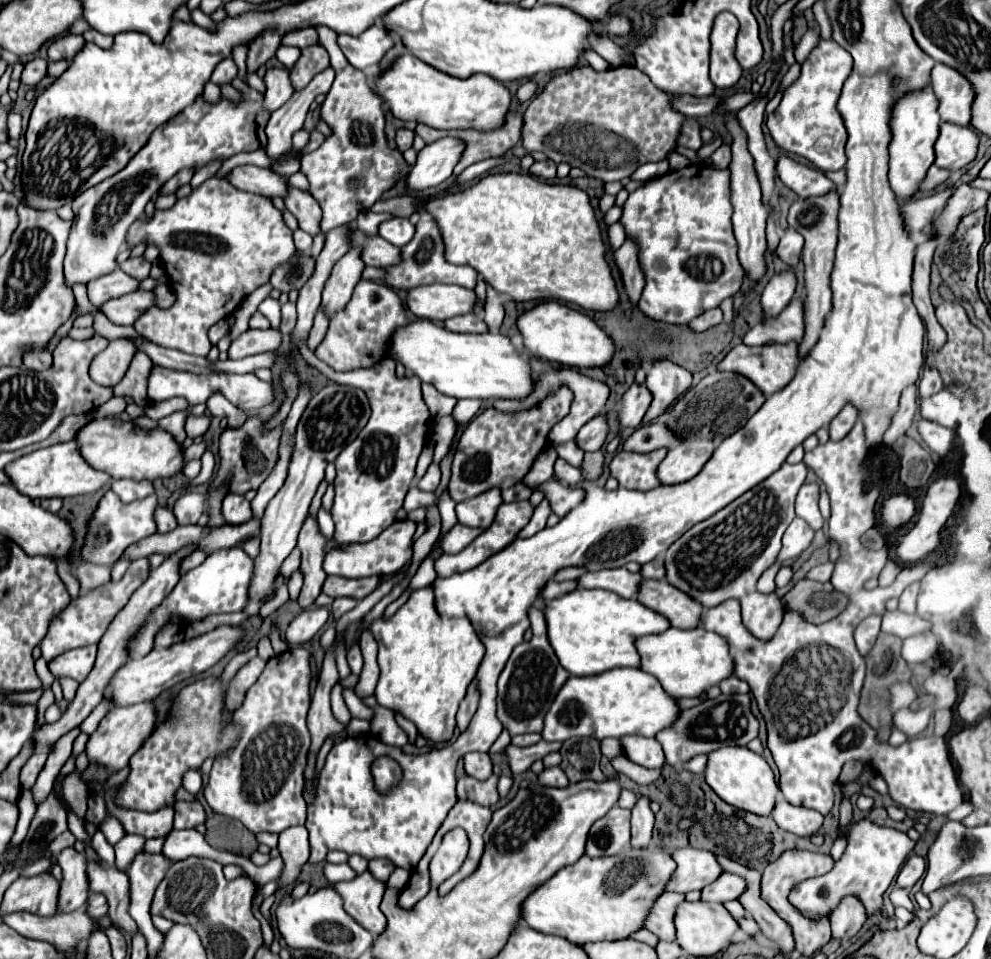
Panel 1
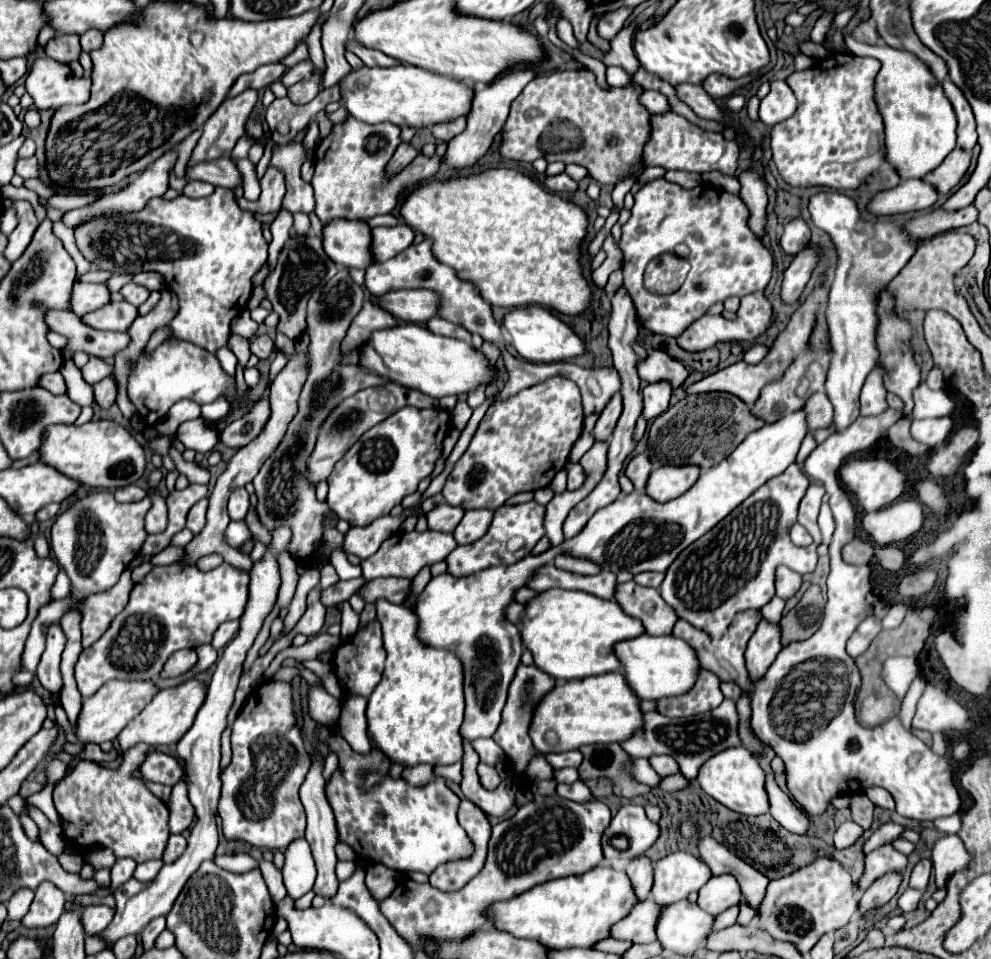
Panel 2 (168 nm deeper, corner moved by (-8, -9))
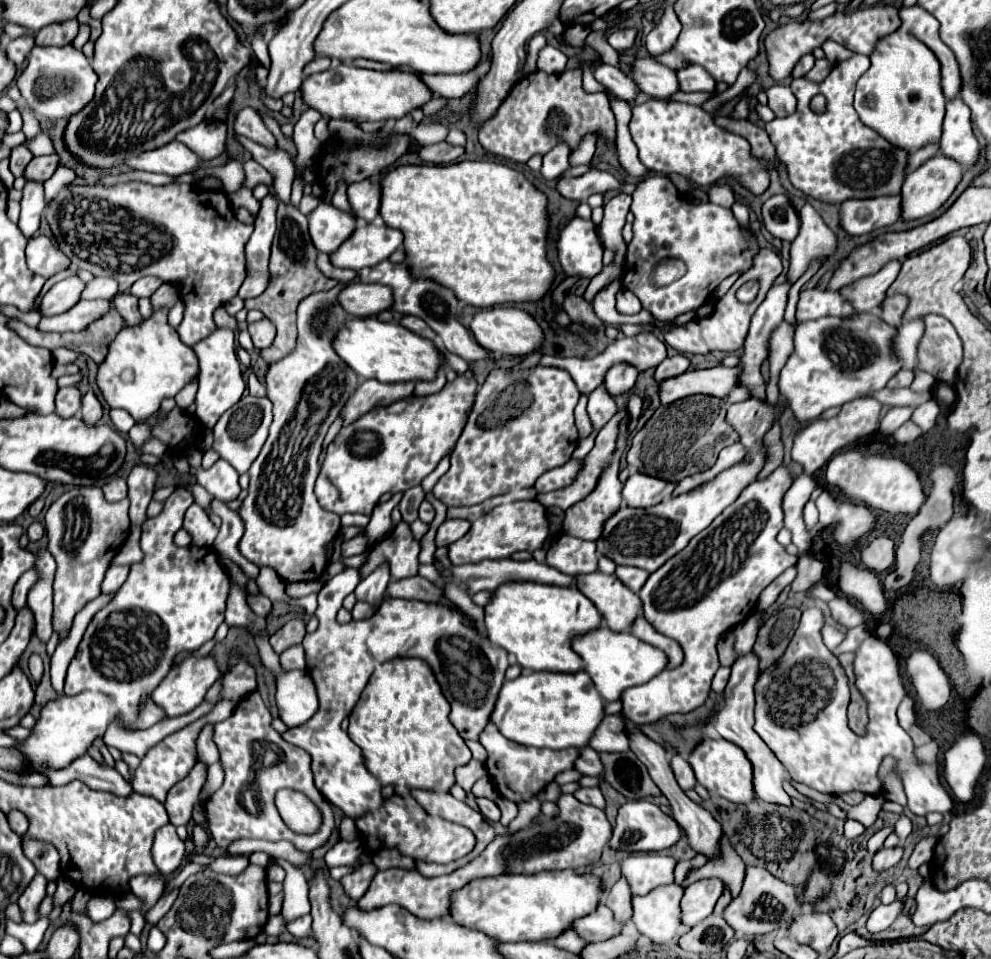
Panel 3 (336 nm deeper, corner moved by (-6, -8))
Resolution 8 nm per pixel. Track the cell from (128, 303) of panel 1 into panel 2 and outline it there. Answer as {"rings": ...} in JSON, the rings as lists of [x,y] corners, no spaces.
{"rings":[[[110,302],[104,308],[82,316],[82,320],[92,328],[114,330],[114,332],[126,332],[136,318],[138,318],[138,308],[126,302]]]}

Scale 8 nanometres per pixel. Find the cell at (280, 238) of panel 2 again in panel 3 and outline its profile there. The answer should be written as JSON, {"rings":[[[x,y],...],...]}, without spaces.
{"rings":[[[236,135],[236,141],[252,153],[254,161],[258,161],[262,167],[266,167],[268,171],[272,171],[272,175],[276,175],[276,191],[282,199],[290,199],[290,187],[294,181],[294,163],[288,151],[284,151],[282,147],[264,147],[260,143],[254,143],[242,135]]]}

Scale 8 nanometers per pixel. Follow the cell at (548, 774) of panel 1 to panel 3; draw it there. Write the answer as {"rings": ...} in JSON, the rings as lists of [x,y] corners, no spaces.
{"rings":[[[582,787],[582,789],[578,789],[574,795],[576,795],[576,799],[582,801],[582,803],[594,805],[594,807],[598,807],[598,809],[604,809],[604,807],[606,807],[606,799],[604,799],[604,795],[602,795],[602,791],[600,791],[598,787],[594,787],[594,789]]]}

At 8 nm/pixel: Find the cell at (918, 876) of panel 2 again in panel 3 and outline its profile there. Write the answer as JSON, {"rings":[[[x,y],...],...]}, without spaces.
{"rings":[[[924,837],[924,839],[920,839],[920,841],[916,843],[912,855],[910,855],[908,865],[910,865],[912,869],[918,869],[922,863],[930,861],[930,859],[932,859],[932,851],[934,851],[936,841],[938,841],[938,837]]]}

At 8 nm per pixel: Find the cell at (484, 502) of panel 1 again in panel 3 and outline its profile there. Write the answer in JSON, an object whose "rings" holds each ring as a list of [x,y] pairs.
{"rings":[[[446,519],[446,521],[438,527],[438,531],[436,531],[436,539],[434,539],[436,547],[450,545],[452,541],[460,539],[460,535],[468,533],[468,525],[470,525],[470,523],[464,521],[464,519]]]}

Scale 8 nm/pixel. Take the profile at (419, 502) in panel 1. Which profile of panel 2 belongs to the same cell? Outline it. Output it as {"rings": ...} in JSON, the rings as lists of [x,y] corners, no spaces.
{"rings":[[[446,502],[438,504],[436,508],[432,508],[426,518],[428,518],[428,528],[430,530],[440,530],[440,532],[452,532],[458,522],[462,520],[464,516],[464,510],[462,508],[454,508]]]}

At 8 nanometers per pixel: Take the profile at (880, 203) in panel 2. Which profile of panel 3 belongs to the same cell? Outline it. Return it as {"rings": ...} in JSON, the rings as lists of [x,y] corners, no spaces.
{"rings":[[[900,195],[876,199],[852,199],[840,205],[840,225],[850,235],[864,235],[888,227],[900,219]]]}

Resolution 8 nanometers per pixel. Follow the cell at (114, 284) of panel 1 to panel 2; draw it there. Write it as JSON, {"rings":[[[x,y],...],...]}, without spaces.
{"rings":[[[76,282],[72,292],[72,312],[84,316],[110,302],[110,288],[106,284],[86,284]]]}

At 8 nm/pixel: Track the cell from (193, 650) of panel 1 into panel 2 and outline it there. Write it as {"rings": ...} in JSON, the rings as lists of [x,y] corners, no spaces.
{"rings":[[[110,680],[106,682],[94,696],[86,698],[82,704],[82,712],[78,718],[78,740],[82,742],[96,742],[102,744],[106,740],[114,740],[120,730],[134,720],[144,706],[160,692],[156,686],[156,680],[144,680],[144,682],[128,682],[128,680]]]}

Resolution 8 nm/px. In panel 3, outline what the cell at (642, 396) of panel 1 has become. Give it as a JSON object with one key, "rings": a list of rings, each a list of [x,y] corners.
{"rings":[[[676,353],[668,359],[664,359],[658,367],[656,367],[656,373],[654,373],[654,379],[668,379],[668,377],[674,377],[674,375],[680,375],[684,371],[690,369],[690,359],[682,353]]]}

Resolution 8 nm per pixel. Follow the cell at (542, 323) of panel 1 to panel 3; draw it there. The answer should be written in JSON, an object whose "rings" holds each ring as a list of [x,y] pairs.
{"rings":[[[494,307],[494,309],[478,311],[470,323],[470,331],[478,345],[500,355],[524,357],[536,351],[542,343],[542,329],[538,327],[538,323],[526,311],[514,307]]]}

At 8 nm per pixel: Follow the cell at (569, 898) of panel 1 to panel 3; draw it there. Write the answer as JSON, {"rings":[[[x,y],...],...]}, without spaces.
{"rings":[[[572,869],[566,871],[540,871],[534,875],[496,875],[496,877],[482,877],[466,883],[462,889],[452,891],[448,915],[454,923],[464,925],[468,929],[482,931],[484,935],[496,939],[496,941],[544,941],[554,939],[562,931],[566,931],[572,925],[572,919],[578,919],[580,915],[588,915],[588,911],[594,911],[602,899],[600,879],[596,879],[590,873],[576,873]]]}

